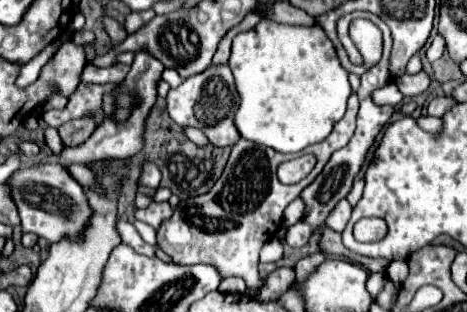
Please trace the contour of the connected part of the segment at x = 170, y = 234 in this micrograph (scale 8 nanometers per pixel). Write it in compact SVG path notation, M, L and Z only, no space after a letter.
M353 92L347 102L345 116L335 124L333 132L327 140L305 148L303 154L313 154L317 158L315 168L307 178L297 184L285 186L277 180L279 164L291 160L293 156L273 152L271 148L263 148L259 144L251 144L249 140L239 140L229 156L229 162L215 182L211 192L195 198L185 198L175 208L171 220L165 220L157 230L157 246L173 258L177 264L215 264L223 278L241 276L249 288L261 286L261 276L257 272L259 264L259 248L265 240L273 238L281 226L283 212L291 200L295 200L323 170L331 154L343 148L355 132L355 116L357 116L359 100Z

